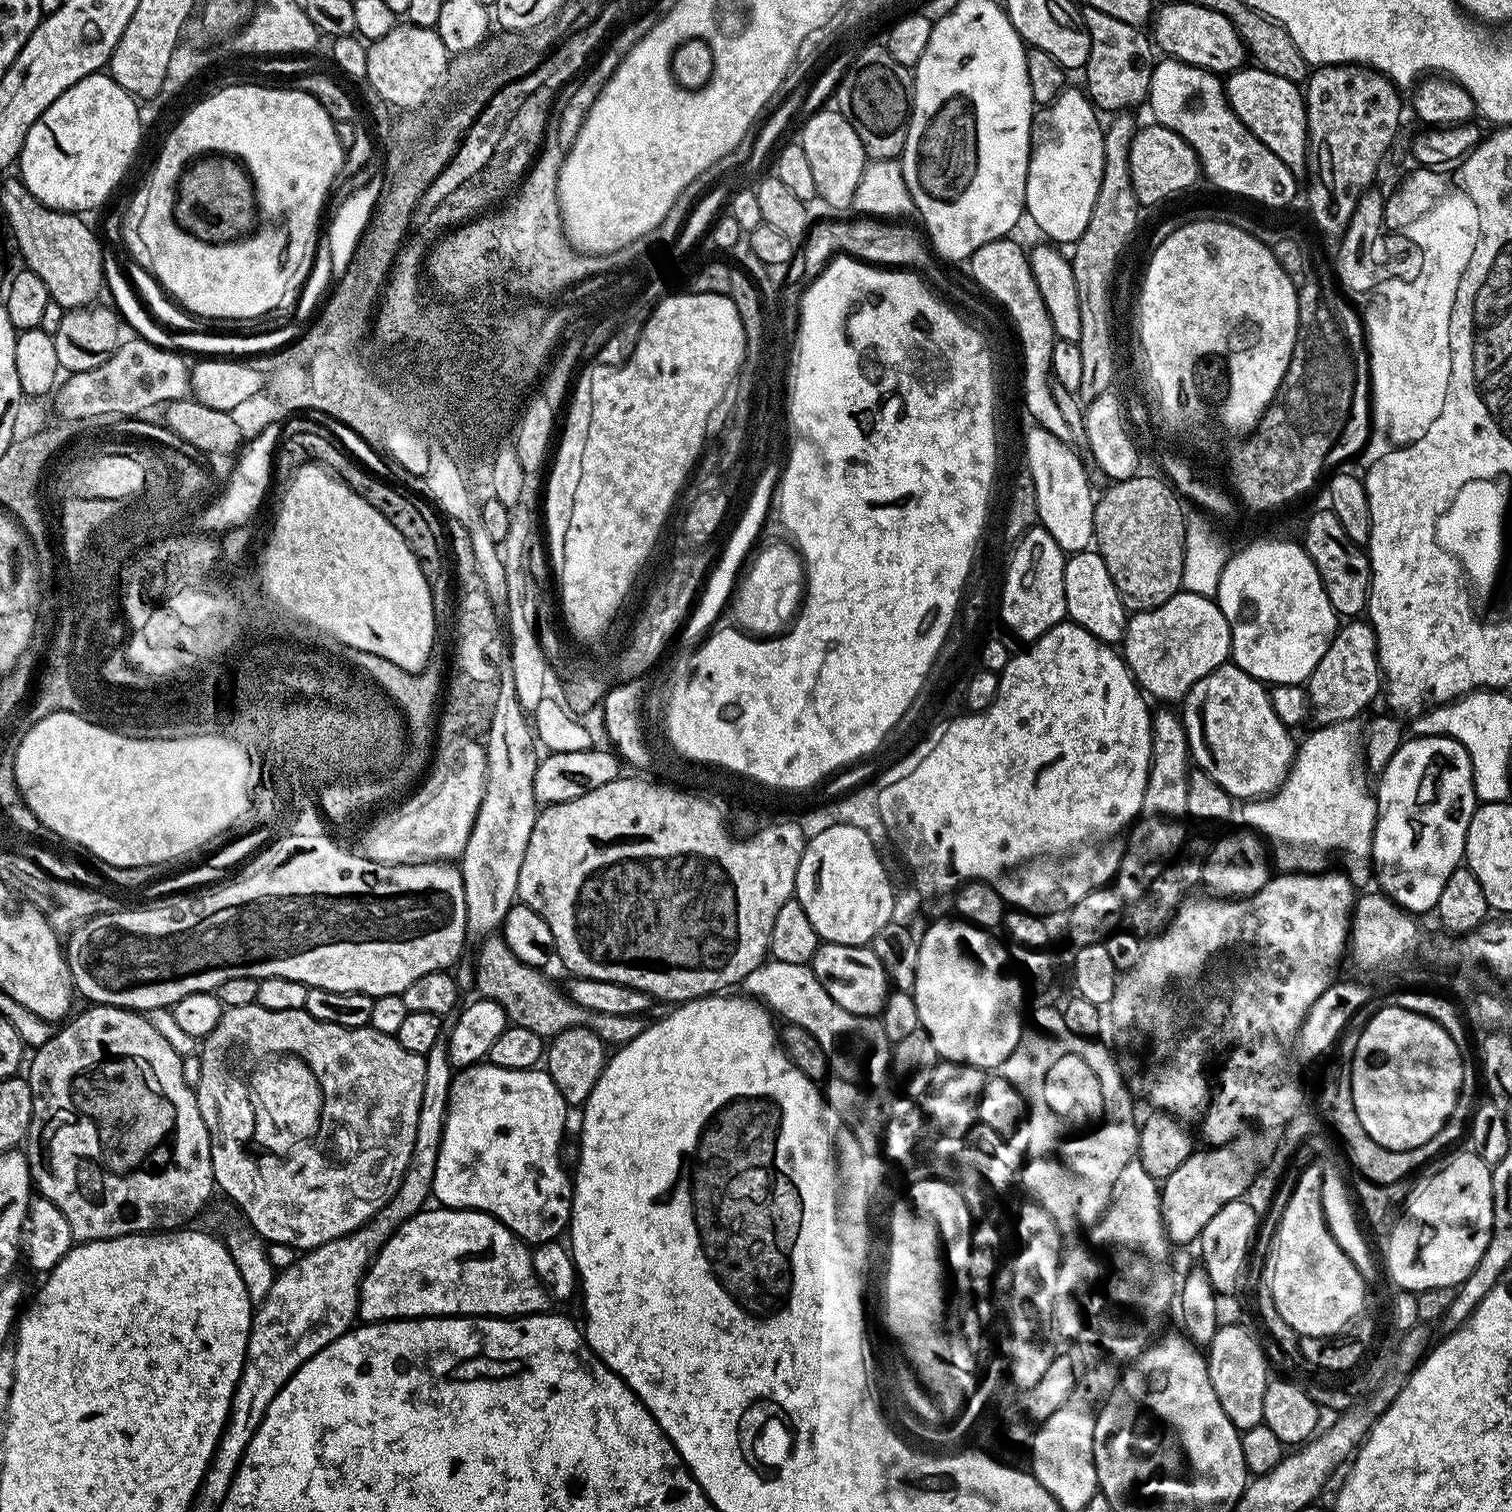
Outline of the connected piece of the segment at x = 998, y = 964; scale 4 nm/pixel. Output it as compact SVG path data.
M936 918L931 921L932 924L925 930L924 936L918 940L918 974L914 978L914 986L911 994L914 1002L918 1006L918 1018L920 1026L926 1034L930 1034L930 1042L934 1042L934 1050L938 1050L941 1061L950 1063L968 1064L970 1067L981 1068L983 1070L999 1069L1014 1054L1014 1050L1020 1045L1020 1036L1024 1033L1026 1027L1026 1012L1024 1016L1024 992L1020 989L1020 980L1014 973L1008 969L1010 965L1010 953L1003 943L991 940L989 933L985 929L977 928L976 925L967 923L959 918Z

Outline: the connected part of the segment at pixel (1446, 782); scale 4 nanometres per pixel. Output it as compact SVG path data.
M1413 735L1394 750L1394 758L1390 758L1386 770L1379 773L1378 780L1380 785L1374 788L1376 829L1370 842L1375 883L1379 891L1407 912L1431 913L1438 902L1438 894L1442 894L1442 886L1446 886L1446 878L1461 867L1470 818L1478 807L1472 785L1470 754L1466 754L1463 746L1449 736Z

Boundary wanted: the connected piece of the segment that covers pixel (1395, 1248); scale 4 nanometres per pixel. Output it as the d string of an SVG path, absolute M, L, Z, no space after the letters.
M1470 1150L1460 1152L1445 1168L1440 1168L1420 1189L1413 1191L1409 1195L1406 1203L1403 1205L1402 1211L1396 1218L1396 1223L1392 1225L1391 1232L1387 1233L1388 1240L1388 1276L1397 1284L1396 1288L1405 1292L1418 1293L1422 1290L1430 1290L1438 1286L1450 1286L1456 1288L1464 1281L1474 1270L1474 1266L1478 1266L1478 1258L1482 1258L1482 1254L1486 1254L1486 1246L1490 1242L1490 1234L1492 1233L1492 1223L1494 1222L1494 1198L1492 1197L1492 1168L1486 1162L1482 1162L1482 1158L1478 1158Z

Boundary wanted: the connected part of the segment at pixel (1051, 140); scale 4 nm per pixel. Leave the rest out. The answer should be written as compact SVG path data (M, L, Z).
M1073 86L1065 87L1054 102L1043 105L1032 118L1032 152L1028 155L1028 177L1024 206L1027 219L1032 219L1049 241L1057 245L1075 245L1076 239L1090 222L1090 210L1094 210L1094 198L1098 198L1098 186L1102 182L1104 165L1104 128L1101 117L1083 91Z

